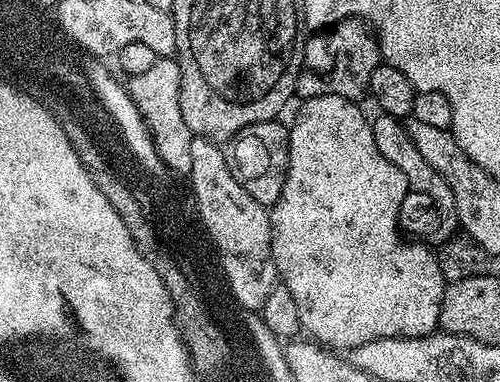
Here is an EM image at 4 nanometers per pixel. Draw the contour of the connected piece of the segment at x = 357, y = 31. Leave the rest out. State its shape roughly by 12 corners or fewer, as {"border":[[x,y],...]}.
{"border":[[343,18],[303,46],[300,99],[359,100],[381,65],[379,39]]}

